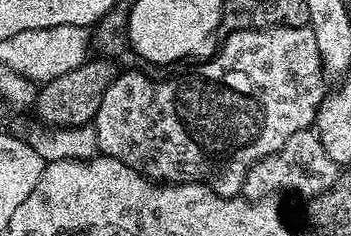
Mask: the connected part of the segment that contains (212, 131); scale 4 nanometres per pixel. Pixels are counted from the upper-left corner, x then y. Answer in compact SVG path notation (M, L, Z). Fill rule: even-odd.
M310 26L263 27L260 31L233 32L221 45L222 52L217 52L214 66L206 67L206 75L210 75L210 79L223 80L230 87L224 87L224 91L210 89L210 99L190 99L190 107L186 107L190 109L190 129L178 127L174 113L162 111L160 115L158 99L144 99L142 77L122 77L117 74L105 90L92 124L98 138L99 152L109 159L124 161L155 181L204 183L217 195L234 197L243 190L246 173L251 167L284 149L292 133L315 126L328 83L322 74L316 33Z

